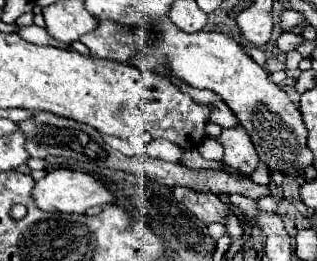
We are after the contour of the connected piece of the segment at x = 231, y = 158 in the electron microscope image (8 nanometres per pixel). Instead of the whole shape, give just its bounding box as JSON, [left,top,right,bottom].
[217,125,259,175]

